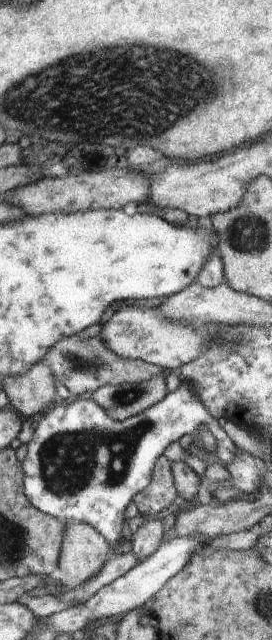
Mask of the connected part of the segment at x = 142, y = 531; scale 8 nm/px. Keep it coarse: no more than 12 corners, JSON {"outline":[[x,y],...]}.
{"outline":[[137,520],[132,552],[139,562],[163,543],[159,520]]}

